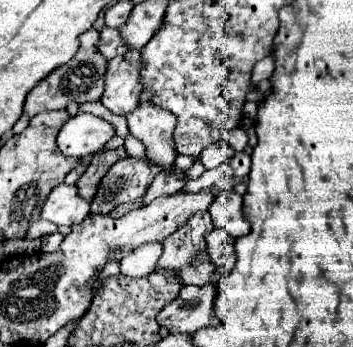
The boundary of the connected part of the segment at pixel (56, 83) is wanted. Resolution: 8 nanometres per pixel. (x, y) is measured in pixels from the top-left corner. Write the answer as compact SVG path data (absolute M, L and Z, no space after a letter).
M96 28L86 30L80 36L80 50L76 52L76 56L68 64L62 64L56 70L52 70L50 76L40 80L32 88L32 92L28 94L28 98L24 102L24 112L30 118L40 114L40 112L48 112L48 110L64 110L66 104L72 102L72 100L76 100L78 104L84 104L84 102L98 102L102 98L108 60L96 48L98 46L98 38L100 38L100 32Z

